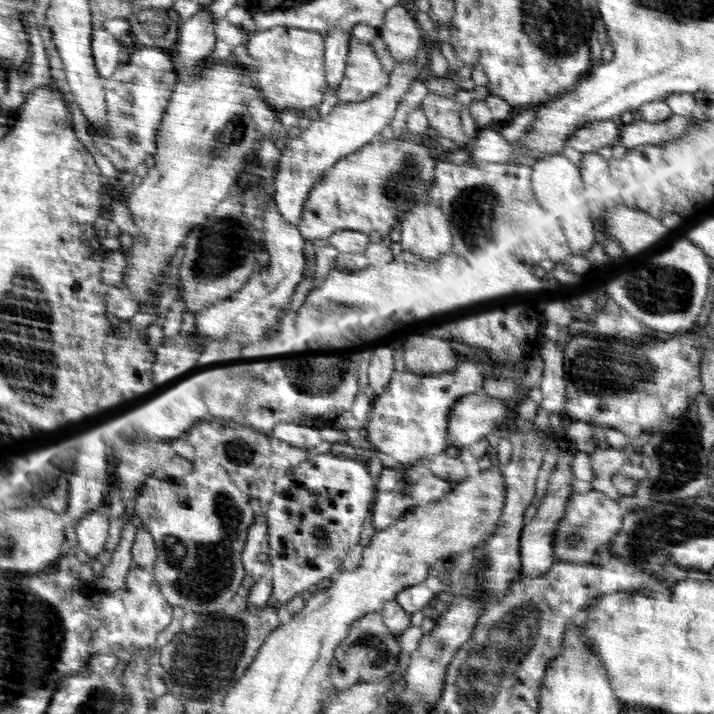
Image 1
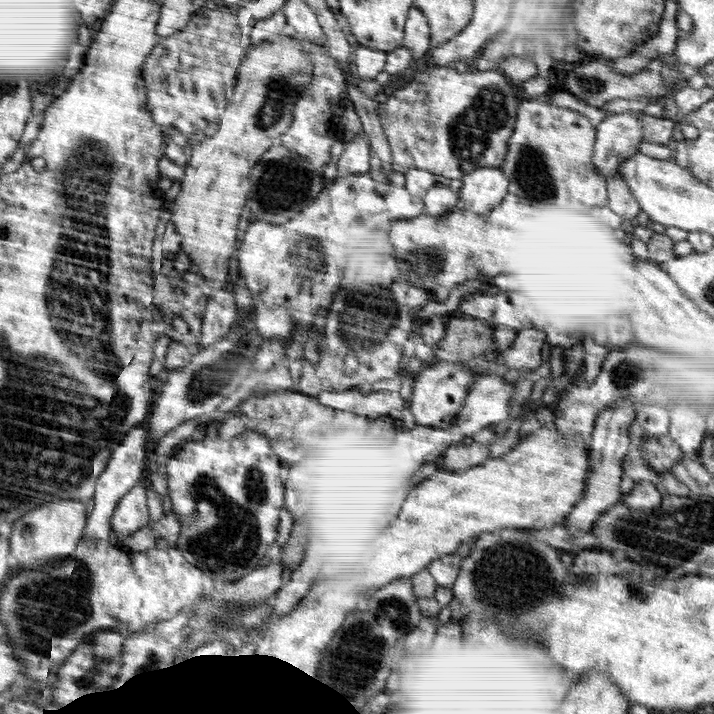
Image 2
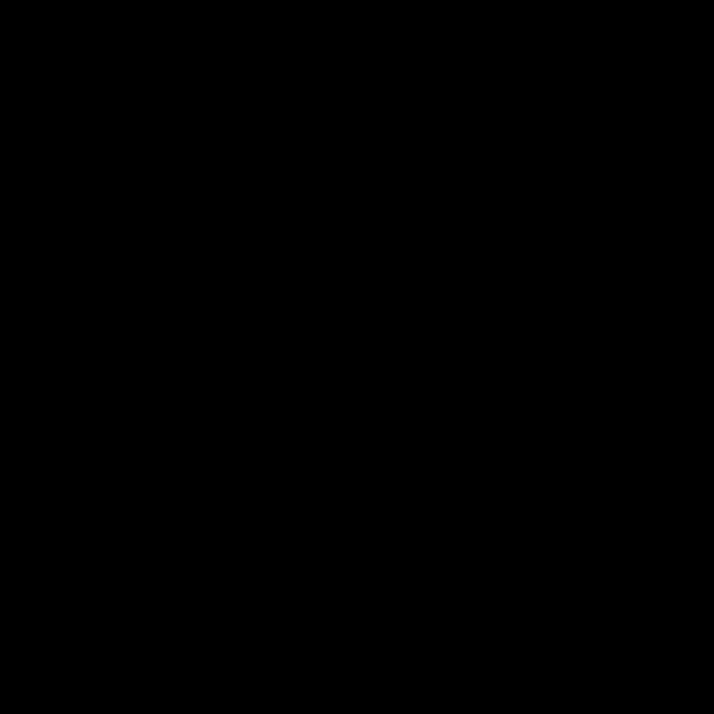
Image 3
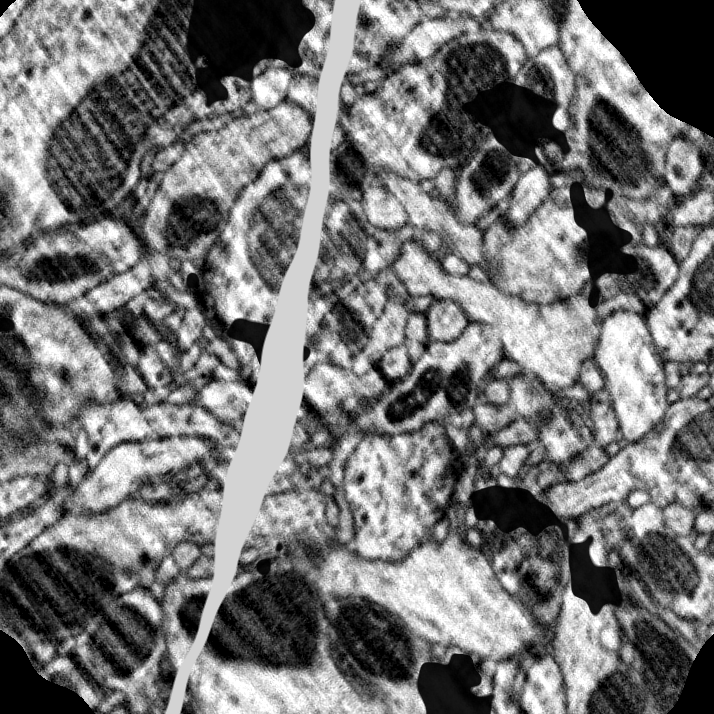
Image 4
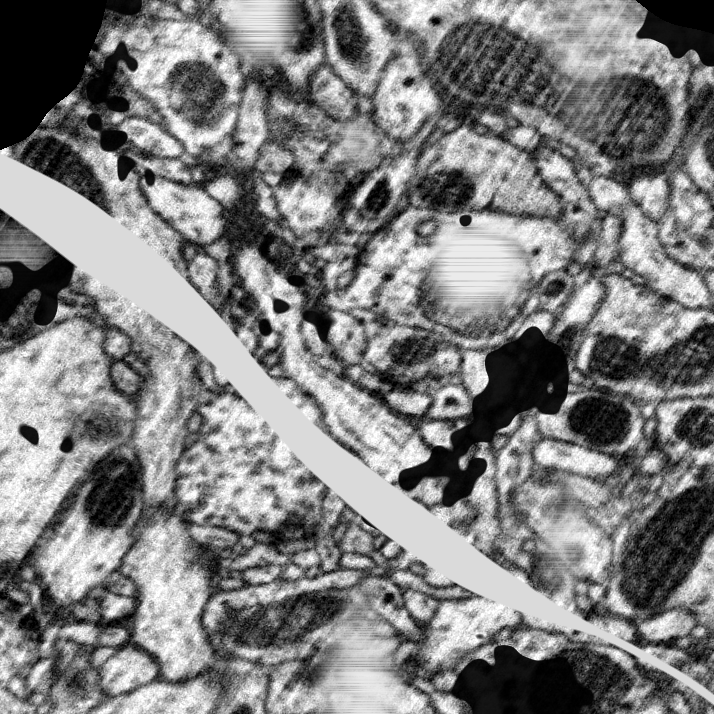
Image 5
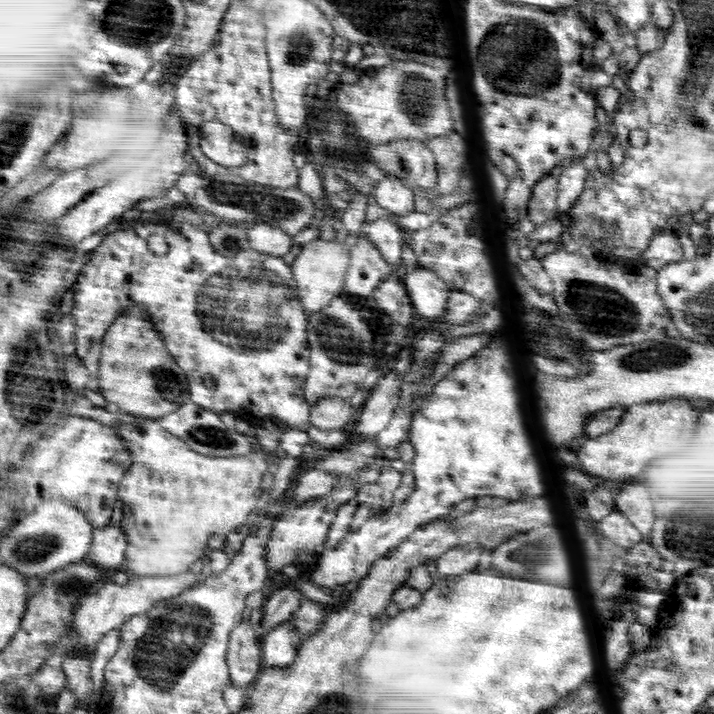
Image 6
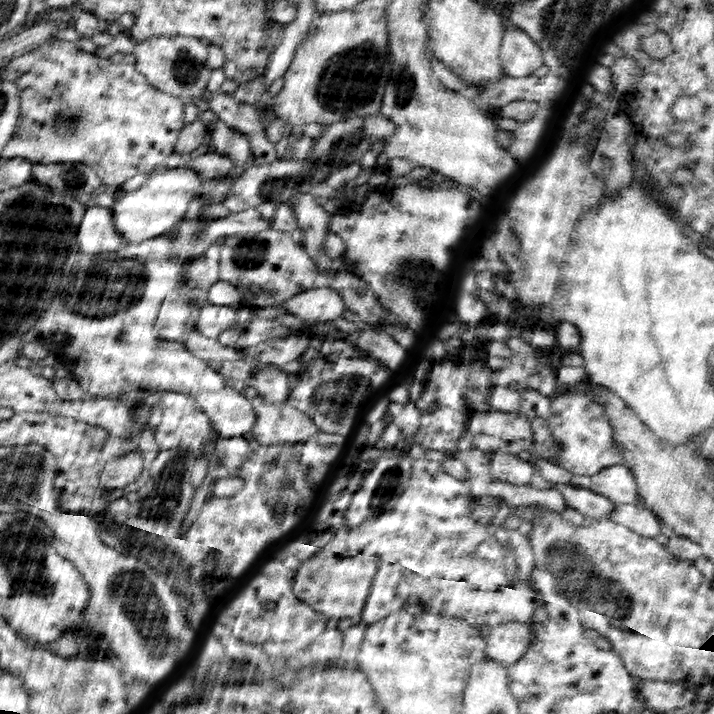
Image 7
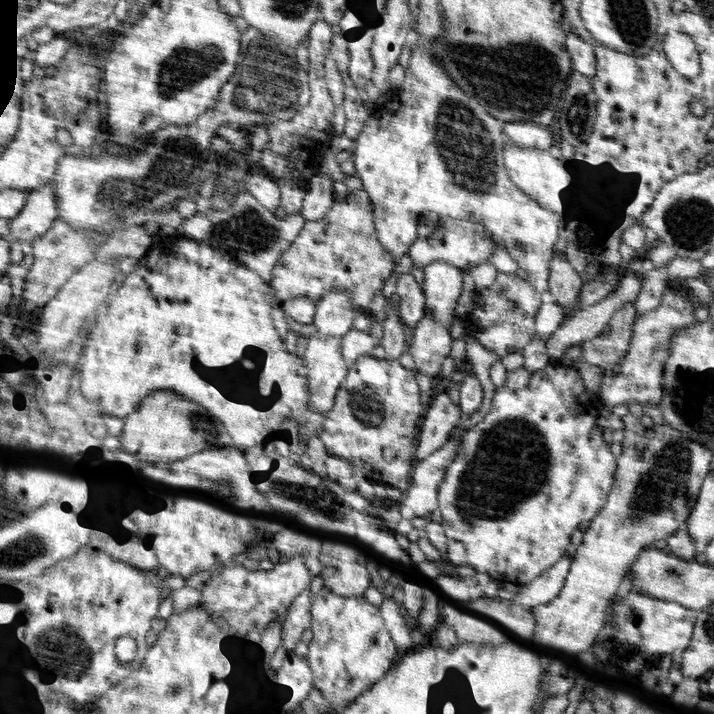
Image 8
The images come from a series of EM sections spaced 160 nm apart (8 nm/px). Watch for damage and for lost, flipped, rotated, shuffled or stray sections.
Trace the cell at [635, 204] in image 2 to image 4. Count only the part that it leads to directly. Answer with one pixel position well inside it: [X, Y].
[599, 404]

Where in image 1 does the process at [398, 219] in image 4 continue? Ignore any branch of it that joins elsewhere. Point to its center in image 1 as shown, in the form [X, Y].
[304, 162]

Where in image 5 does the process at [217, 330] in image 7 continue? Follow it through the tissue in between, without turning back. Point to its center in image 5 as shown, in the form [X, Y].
[549, 454]

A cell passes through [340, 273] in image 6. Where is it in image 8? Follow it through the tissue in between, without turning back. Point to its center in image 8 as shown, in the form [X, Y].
[327, 368]

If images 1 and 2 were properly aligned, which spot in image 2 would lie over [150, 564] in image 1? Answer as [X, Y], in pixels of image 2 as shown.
[184, 526]

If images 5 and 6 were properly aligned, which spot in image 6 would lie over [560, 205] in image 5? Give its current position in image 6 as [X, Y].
[139, 264]

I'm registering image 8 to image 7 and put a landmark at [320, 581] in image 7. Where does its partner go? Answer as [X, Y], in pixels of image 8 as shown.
[169, 402]

